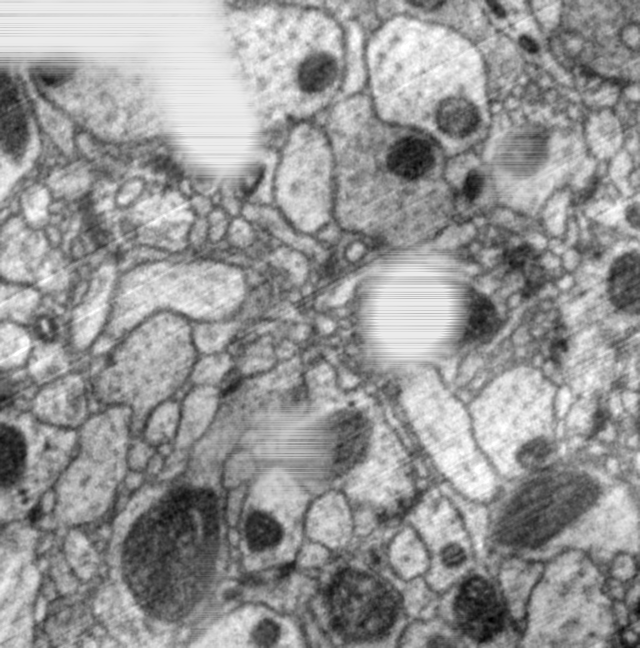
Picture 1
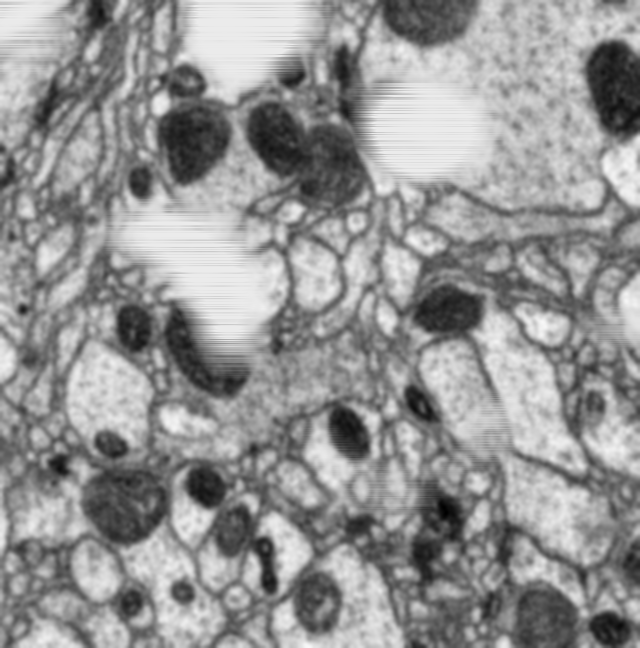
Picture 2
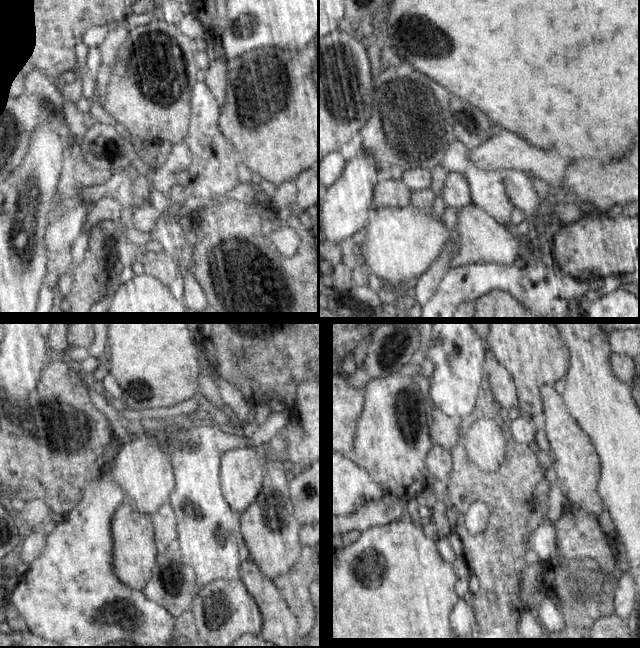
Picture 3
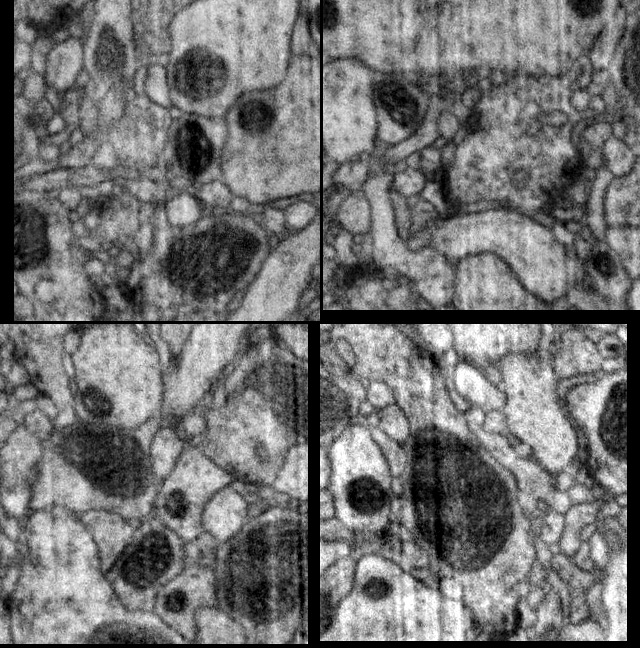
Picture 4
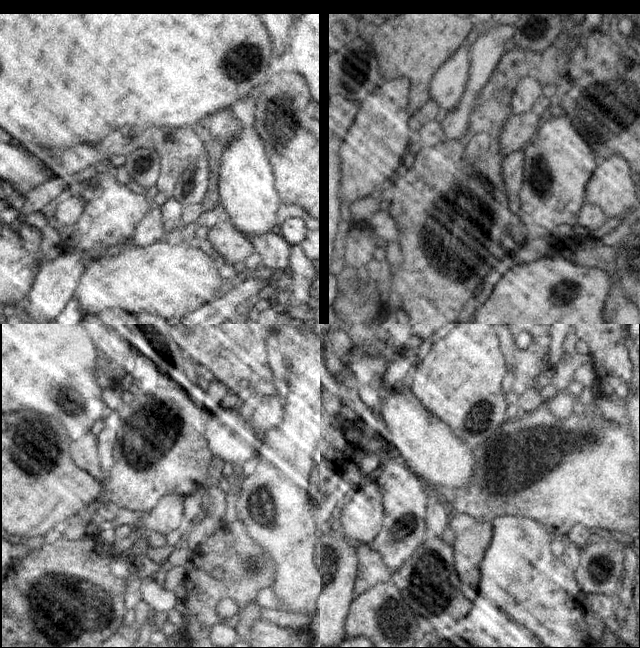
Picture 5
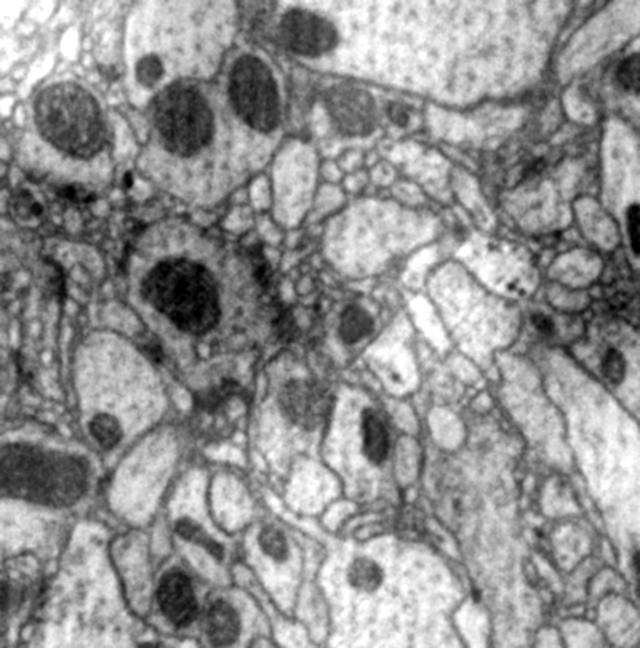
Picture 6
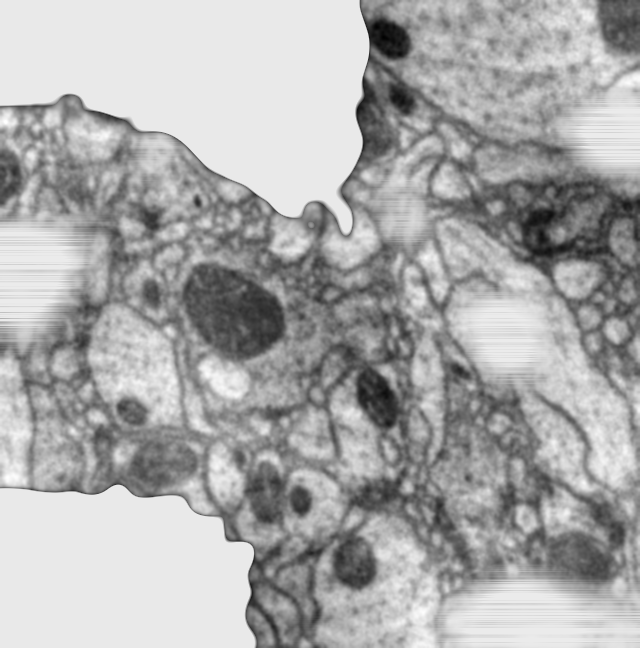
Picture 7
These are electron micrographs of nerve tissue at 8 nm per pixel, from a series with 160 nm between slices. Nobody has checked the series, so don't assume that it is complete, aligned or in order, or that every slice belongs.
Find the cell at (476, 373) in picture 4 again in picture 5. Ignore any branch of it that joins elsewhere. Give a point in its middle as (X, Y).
(446, 85)

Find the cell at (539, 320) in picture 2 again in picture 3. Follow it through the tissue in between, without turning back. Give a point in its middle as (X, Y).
(619, 312)

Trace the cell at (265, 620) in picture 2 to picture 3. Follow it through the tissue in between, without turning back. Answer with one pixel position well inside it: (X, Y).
(295, 586)

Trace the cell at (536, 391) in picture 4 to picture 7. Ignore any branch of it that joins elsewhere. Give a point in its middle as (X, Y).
(559, 452)

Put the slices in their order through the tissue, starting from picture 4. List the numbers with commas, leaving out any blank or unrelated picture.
4, 1, 5, 6, 3, 7, 2

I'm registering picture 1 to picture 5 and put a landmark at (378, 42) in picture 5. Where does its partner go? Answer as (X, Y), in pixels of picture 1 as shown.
(104, 373)

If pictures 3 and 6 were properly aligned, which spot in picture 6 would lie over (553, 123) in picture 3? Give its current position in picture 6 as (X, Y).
(466, 93)

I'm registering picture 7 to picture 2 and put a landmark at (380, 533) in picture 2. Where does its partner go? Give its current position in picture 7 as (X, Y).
(404, 484)

